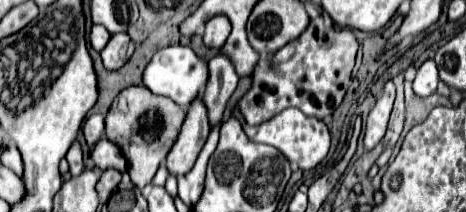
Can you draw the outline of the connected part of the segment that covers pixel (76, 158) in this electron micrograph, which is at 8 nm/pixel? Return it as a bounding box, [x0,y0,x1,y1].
[65,140,85,176]

